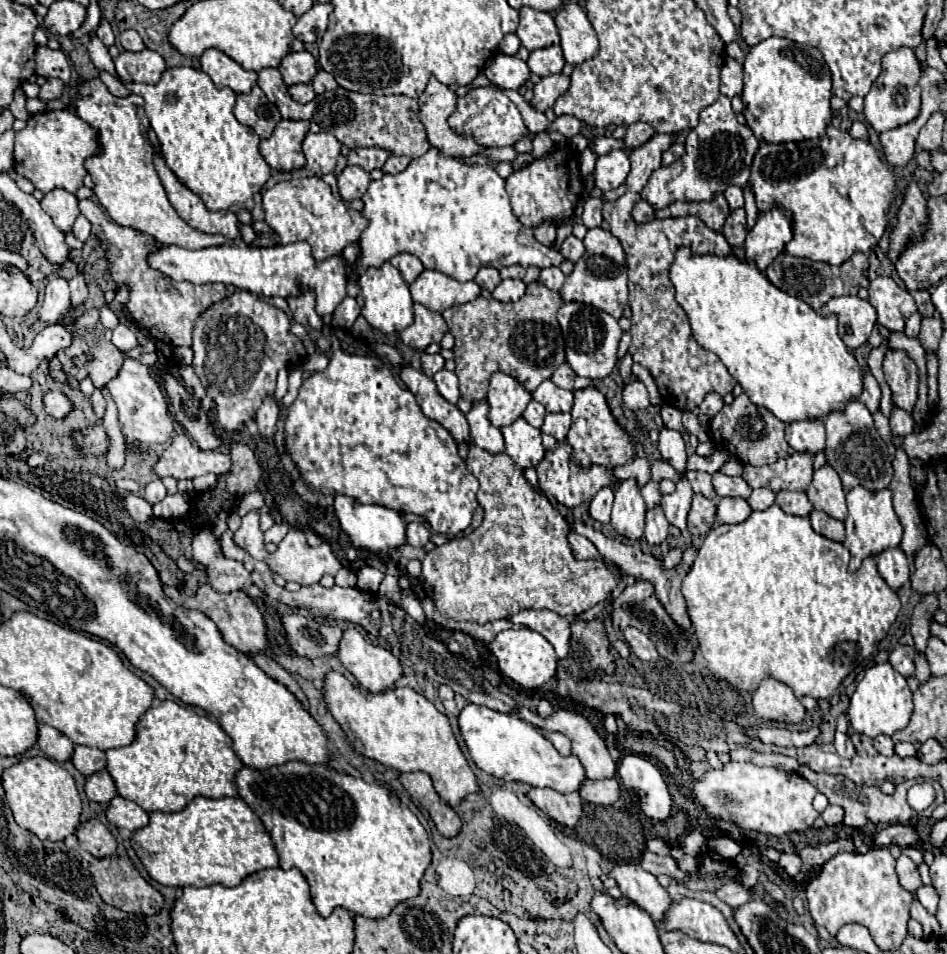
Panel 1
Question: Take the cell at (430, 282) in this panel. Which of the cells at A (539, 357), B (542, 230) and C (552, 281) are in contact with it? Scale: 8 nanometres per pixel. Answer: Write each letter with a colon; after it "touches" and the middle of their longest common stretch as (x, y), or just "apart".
A: touches (460, 303)
B: apart
C: apart

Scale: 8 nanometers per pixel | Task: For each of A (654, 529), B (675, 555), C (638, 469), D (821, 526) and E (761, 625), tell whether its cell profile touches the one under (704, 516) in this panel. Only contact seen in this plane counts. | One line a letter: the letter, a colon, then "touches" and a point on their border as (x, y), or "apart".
A: apart
B: apart
C: apart
D: apart
E: touches (712, 528)

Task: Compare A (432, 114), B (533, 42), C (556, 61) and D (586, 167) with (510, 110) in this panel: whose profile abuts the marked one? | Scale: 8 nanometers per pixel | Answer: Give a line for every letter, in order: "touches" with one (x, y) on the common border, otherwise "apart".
A: touches (462, 132)
B: apart
C: apart
D: apart

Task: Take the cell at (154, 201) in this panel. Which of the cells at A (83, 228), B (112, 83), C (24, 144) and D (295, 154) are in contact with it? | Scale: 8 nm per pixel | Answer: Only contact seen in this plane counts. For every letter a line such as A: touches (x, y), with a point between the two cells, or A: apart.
A: apart
B: touches (109, 89)
C: touches (95, 138)
D: apart

